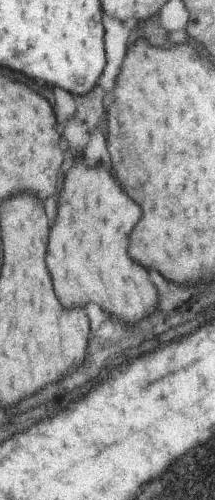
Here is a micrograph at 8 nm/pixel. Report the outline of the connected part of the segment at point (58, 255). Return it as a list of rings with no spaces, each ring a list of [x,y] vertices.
[[[78,166],[78,170],[70,174],[70,182],[66,182],[64,196],[64,208],[60,210],[60,220],[54,228],[54,238],[50,242],[50,270],[54,270],[54,286],[58,290],[58,296],[62,298],[62,304],[66,308],[78,308],[88,306],[90,302],[100,302],[106,312],[110,308],[112,316],[138,324],[144,316],[150,316],[158,308],[158,292],[148,272],[136,262],[132,262],[132,258],[128,256],[128,236],[140,222],[140,208],[120,190],[118,180],[104,168],[90,170],[86,166]]]

